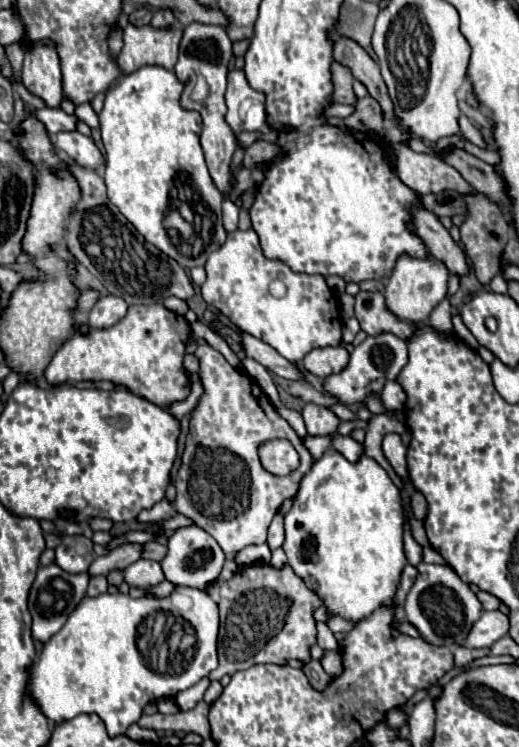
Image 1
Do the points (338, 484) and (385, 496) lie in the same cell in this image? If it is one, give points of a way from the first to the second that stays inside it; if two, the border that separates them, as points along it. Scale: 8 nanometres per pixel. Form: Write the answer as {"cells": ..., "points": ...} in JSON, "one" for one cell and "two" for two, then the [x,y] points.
{"cells":"one","points":[[388,505],[387,496]]}

